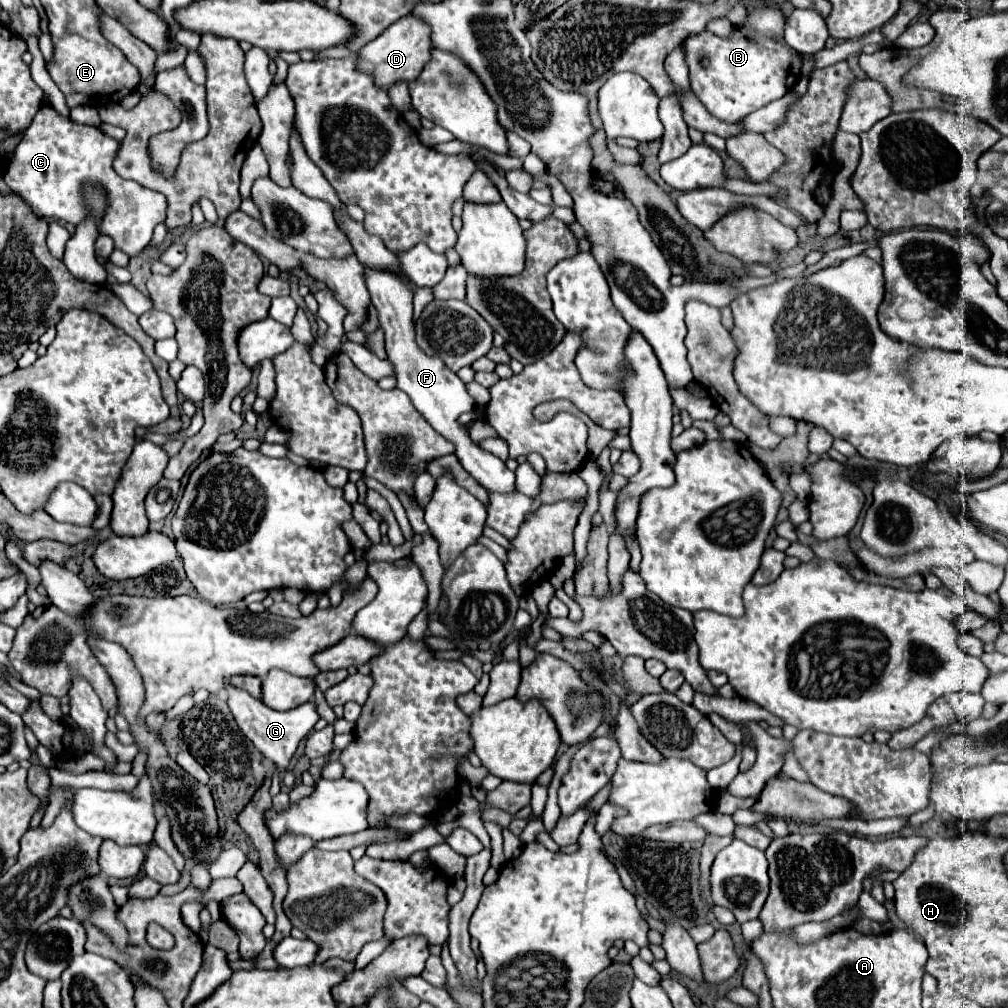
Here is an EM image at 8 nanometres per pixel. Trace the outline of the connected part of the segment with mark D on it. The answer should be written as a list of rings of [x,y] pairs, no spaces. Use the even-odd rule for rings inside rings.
[[[412,15],[399,19],[390,25],[383,33],[378,35],[374,41],[364,45],[358,53],[358,71],[366,71],[374,75],[374,83],[378,89],[392,87],[398,81],[414,81],[424,65],[430,61],[430,27]]]

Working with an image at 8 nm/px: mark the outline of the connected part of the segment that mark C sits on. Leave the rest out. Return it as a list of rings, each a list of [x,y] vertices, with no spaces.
[[[44,105],[16,147],[4,181],[30,203],[38,217],[54,217],[74,225],[88,215],[84,200],[78,195],[82,181],[100,183],[110,199],[110,207],[100,223],[100,233],[108,233],[116,249],[134,257],[150,243],[154,227],[166,219],[166,197],[136,181],[126,181],[114,171],[112,163],[118,155],[118,147],[120,141],[106,137],[98,127],[60,119],[50,105]]]

